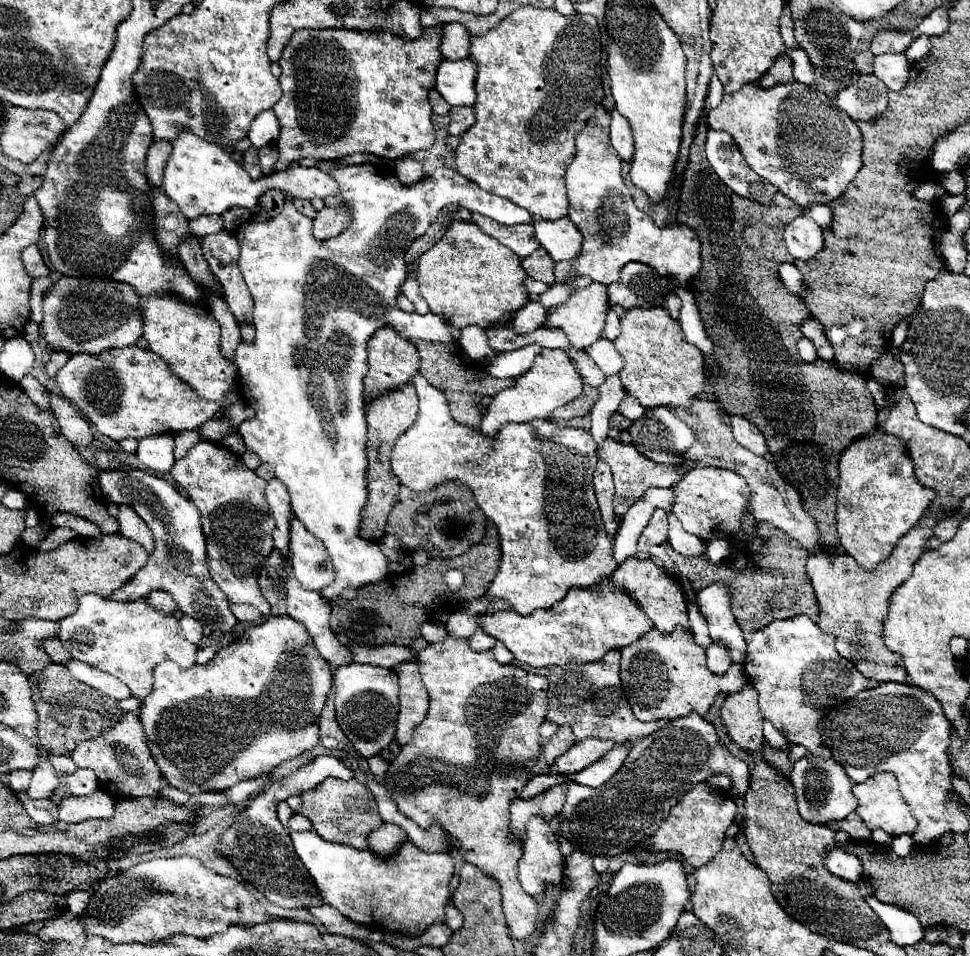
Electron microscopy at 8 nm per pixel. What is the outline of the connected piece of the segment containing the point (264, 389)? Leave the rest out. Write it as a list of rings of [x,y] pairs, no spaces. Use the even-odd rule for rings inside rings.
[[[347,165],[333,167],[329,175],[339,183],[339,193],[325,199],[325,207],[349,209],[351,221],[337,237],[317,241],[311,235],[311,219],[299,213],[291,203],[271,221],[257,223],[247,221],[239,225],[233,235],[241,245],[239,269],[255,301],[253,325],[257,335],[253,343],[241,343],[235,349],[235,363],[241,373],[241,397],[245,405],[255,411],[255,417],[243,421],[237,427],[245,449],[253,451],[261,463],[273,467],[273,475],[285,483],[291,497],[291,509],[295,517],[323,541],[335,571],[335,581],[320,591],[328,600],[333,599],[333,589],[363,587],[379,583],[387,577],[387,557],[377,543],[369,543],[359,537],[361,511],[367,503],[367,419],[363,379],[367,373],[367,341],[381,327],[393,327],[405,341],[433,341],[451,343],[459,341],[459,329],[441,321],[441,317],[405,313],[397,307],[397,295],[407,277],[405,253],[409,245],[425,235],[429,225],[447,205],[459,205],[469,211],[487,215],[503,225],[533,223],[535,235],[553,261],[571,261],[581,251],[583,235],[569,221],[569,217],[557,221],[533,221],[529,211],[509,203],[499,195],[483,191],[477,183],[461,177],[461,173],[439,167],[435,175],[423,177],[413,185],[403,185],[393,171],[381,165]]]

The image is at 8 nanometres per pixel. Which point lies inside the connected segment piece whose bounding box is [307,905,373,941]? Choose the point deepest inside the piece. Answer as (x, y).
(329, 918)

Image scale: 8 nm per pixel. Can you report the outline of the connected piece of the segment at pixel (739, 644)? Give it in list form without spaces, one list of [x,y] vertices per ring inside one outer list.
[[[721,581],[711,583],[709,587],[699,591],[699,603],[705,613],[705,619],[709,623],[709,633],[713,641],[725,641],[731,649],[733,663],[743,663],[747,653],[747,643],[743,639],[743,633],[731,613],[731,597],[729,587]]]

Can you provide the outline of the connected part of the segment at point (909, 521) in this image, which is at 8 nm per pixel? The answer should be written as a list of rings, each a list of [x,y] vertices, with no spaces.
[[[867,377],[867,387],[877,407],[877,427],[869,437],[853,441],[839,457],[839,499],[837,499],[837,535],[847,555],[857,559],[865,569],[875,569],[885,561],[897,541],[922,517],[935,498],[935,492],[924,487],[915,477],[913,461],[907,451],[907,443],[883,431],[889,415],[887,389],[873,377]]]

